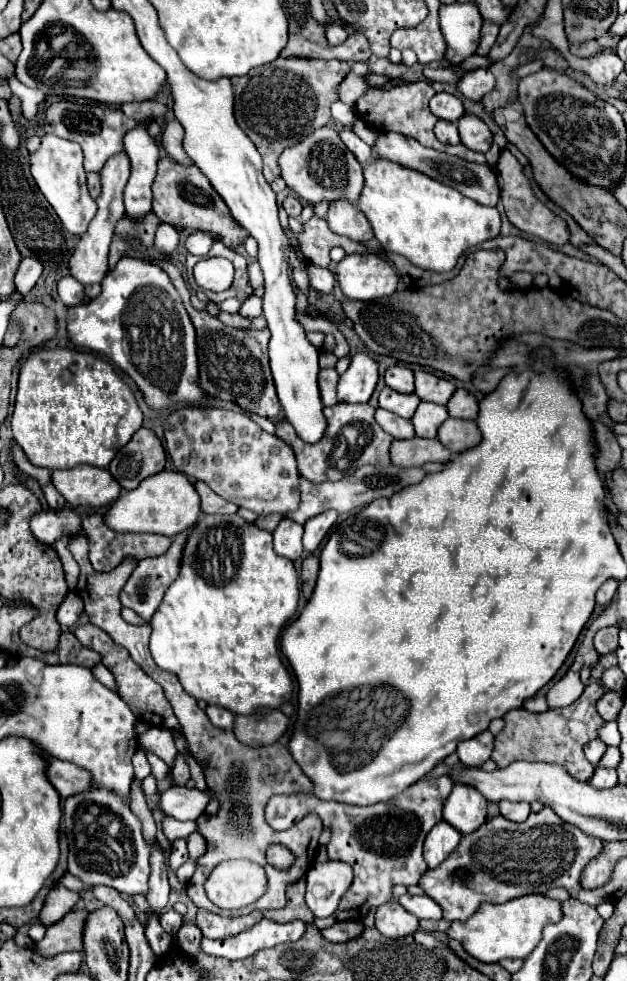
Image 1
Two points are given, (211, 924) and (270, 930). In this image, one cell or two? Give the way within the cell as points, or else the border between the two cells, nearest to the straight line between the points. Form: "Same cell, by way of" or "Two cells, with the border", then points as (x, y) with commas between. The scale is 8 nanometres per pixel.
Two cells, with the border (203, 936), (213, 940), (227, 940), (227, 938), (239, 936), (242, 931), (252, 930), (252, 927), (255, 927), (263, 918)

